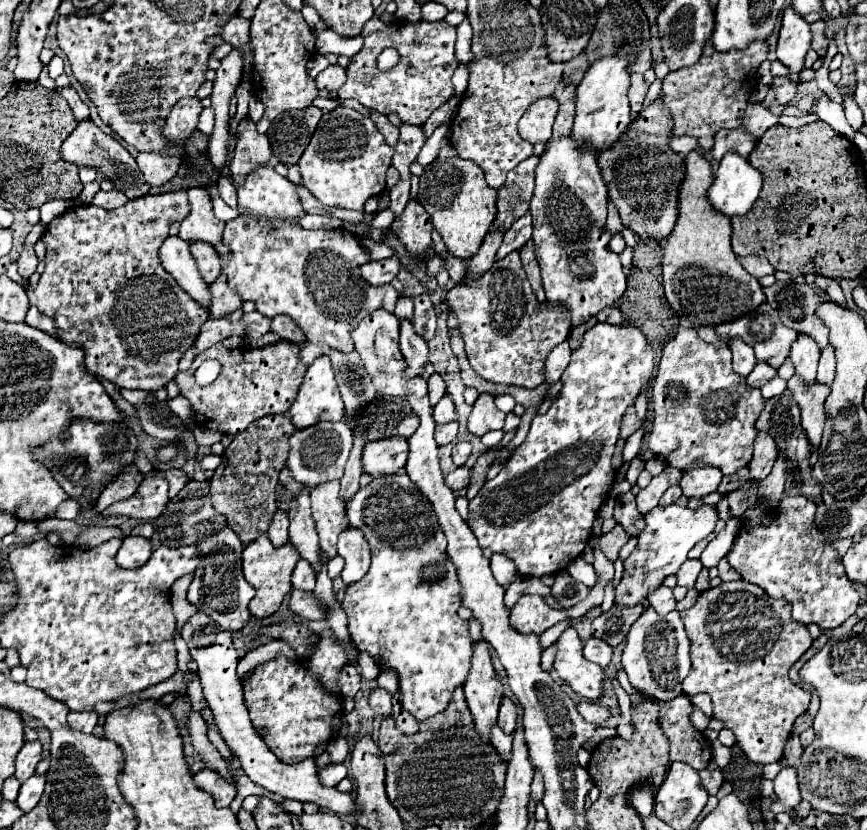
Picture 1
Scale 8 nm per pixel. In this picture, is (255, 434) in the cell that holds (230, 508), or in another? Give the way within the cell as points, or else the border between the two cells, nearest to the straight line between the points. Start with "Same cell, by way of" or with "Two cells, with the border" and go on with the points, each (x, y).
Same cell, by way of (239, 488)

